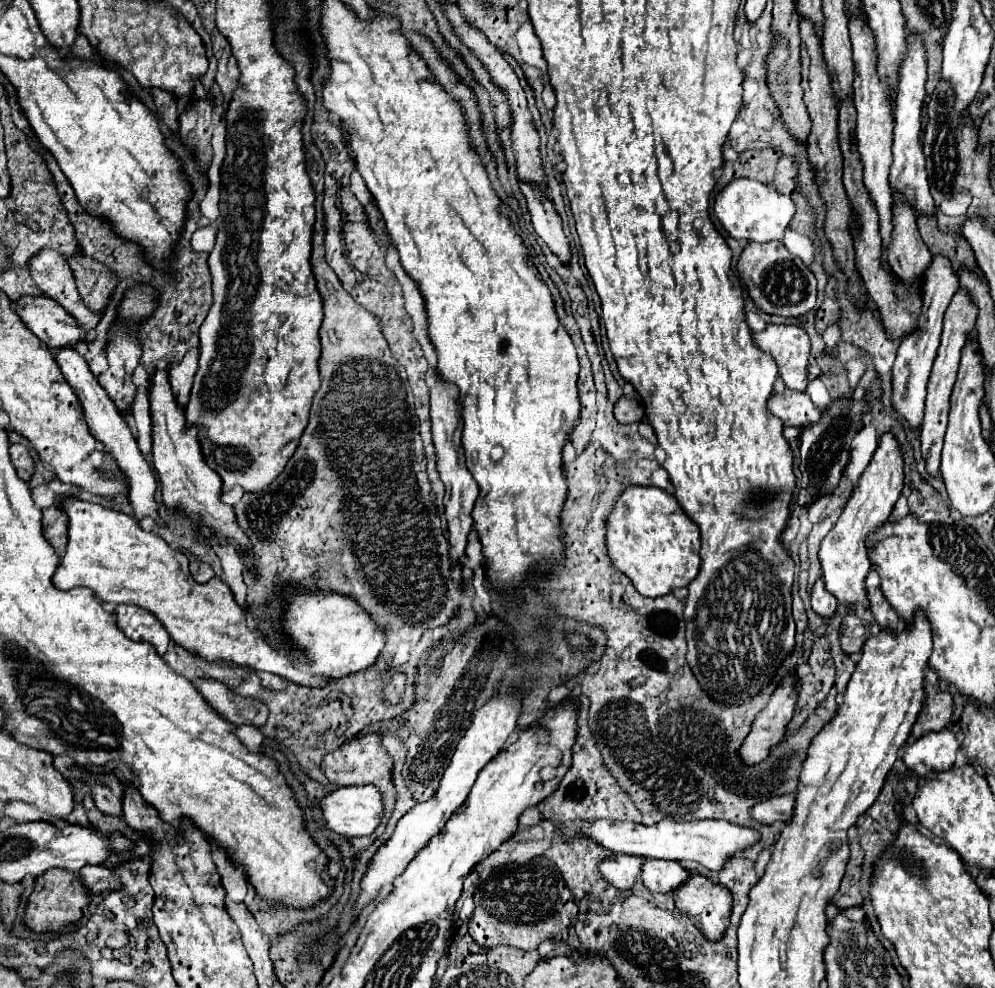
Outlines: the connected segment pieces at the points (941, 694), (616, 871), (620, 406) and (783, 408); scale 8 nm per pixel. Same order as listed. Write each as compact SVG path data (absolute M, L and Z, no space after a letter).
M938 687L928 689L928 701L920 711L914 727L912 737L920 737L926 731L940 731L950 725L954 715L954 699L948 691L940 691Z
M610 855L598 863L602 877L620 891L628 891L640 875L644 859L636 855Z
M620 397L614 405L614 417L620 423L640 423L644 419L644 403L636 397Z
M784 391L784 393L772 393L768 399L768 409L772 415L776 415L784 425L792 427L806 427L808 423L820 421L820 409L810 401L808 393L802 391Z

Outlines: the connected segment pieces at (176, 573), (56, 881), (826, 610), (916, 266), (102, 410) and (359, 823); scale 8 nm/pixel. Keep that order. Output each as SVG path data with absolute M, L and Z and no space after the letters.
M62 497L58 501L68 515L70 529L68 529L68 549L60 567L54 573L52 579L54 585L58 589L88 587L96 593L100 601L130 603L142 607L162 621L174 643L178 643L190 653L196 653L206 661L232 663L240 667L250 667L252 671L276 673L298 685L324 685L330 679L340 679L344 675L368 669L370 665L376 663L378 655L386 645L386 629L378 627L372 615L368 615L368 611L364 611L364 607L360 607L360 603L354 597L346 597L338 591L300 589L300 585L296 583L274 585L276 595L282 597L282 617L280 617L282 641L274 645L260 629L252 631L248 627L248 607L236 603L232 589L222 579L212 577L208 583L196 583L188 571L186 555L170 549L170 545L162 537L140 529L134 517L76 497Z
M46 871L46 875L40 875L40 879L36 879L36 889L28 899L24 921L34 933L60 931L62 927L76 923L82 917L82 909L88 905L88 901L88 889L78 875L68 875L68 871Z
M818 579L816 585L814 585L814 591L812 591L812 609L814 609L824 621L832 619L832 617L836 615L836 609L838 609L836 597L826 591L822 579Z
M892 193L892 241L886 249L890 269L906 283L920 281L932 255L920 239L916 215L900 195Z
M62 349L58 351L58 357L56 357L56 363L60 365L60 371L62 375L66 377L66 381L70 383L70 387L74 389L80 405L82 405L82 411L86 415L86 423L88 423L88 429L90 433L94 435L96 441L100 441L104 445L104 451L112 457L112 461L118 465L120 473L124 475L124 479L128 479L128 497L130 497L130 503L132 503L132 509L134 509L134 515L138 519L142 517L152 517L158 525L164 525L164 521L160 521L160 515L158 515L158 503L154 499L154 493L156 493L156 475L152 471L152 467L148 465L148 461L144 459L142 451L138 449L138 443L134 439L134 435L130 433L130 427L128 423L124 421L124 417L120 415L120 411L116 409L116 405L112 403L112 399L108 397L108 393L100 387L98 379L90 373L88 369L88 363L84 361L84 357L80 357L74 349Z
M340 787L322 799L322 813L332 831L360 837L372 835L380 825L384 803L378 787Z

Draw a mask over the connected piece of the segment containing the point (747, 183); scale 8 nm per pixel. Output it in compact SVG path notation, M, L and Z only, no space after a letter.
M734 179L730 185L726 185L714 205L714 213L720 219L722 227L734 237L742 241L754 241L754 243L768 243L768 241L782 241L784 233L794 217L794 201L776 189L752 181L752 179Z

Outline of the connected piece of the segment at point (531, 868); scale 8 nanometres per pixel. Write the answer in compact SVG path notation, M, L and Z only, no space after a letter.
M544 857L530 863L506 863L480 881L474 889L474 913L468 923L468 933L482 947L514 945L520 949L536 949L540 941L554 939L556 933L572 925L576 903L572 891L560 875L560 869Z

